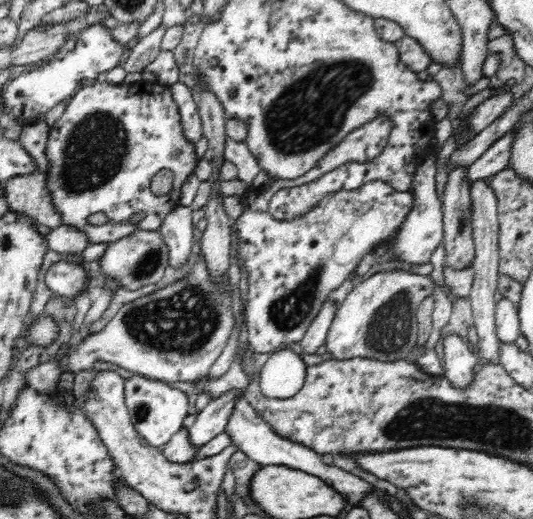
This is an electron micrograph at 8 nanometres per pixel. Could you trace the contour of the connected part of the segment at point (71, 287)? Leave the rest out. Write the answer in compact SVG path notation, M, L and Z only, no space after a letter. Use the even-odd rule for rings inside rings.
M59 260L52 264L44 272L45 284L52 293L64 295L64 297L75 297L82 289L86 287L85 270L81 264L72 265Z

